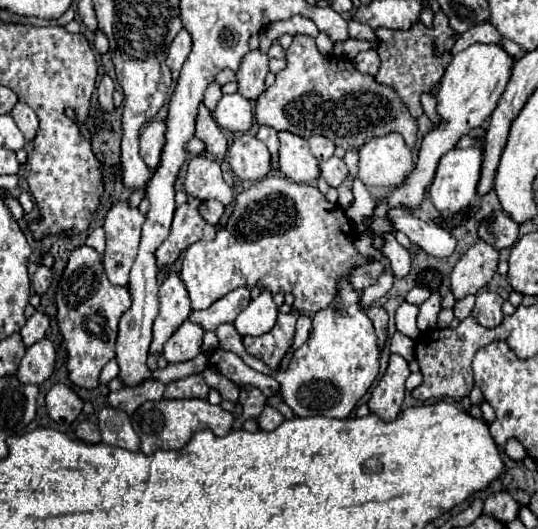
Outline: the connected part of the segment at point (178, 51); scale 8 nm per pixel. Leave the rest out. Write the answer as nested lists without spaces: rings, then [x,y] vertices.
[[[182,29],[182,31],[176,35],[176,39],[172,41],[172,45],[170,45],[166,65],[168,65],[172,71],[180,71],[182,65],[184,65],[184,61],[186,61],[186,57],[190,55],[190,51],[192,51],[192,37],[190,37],[190,33],[188,33],[186,29]]]

